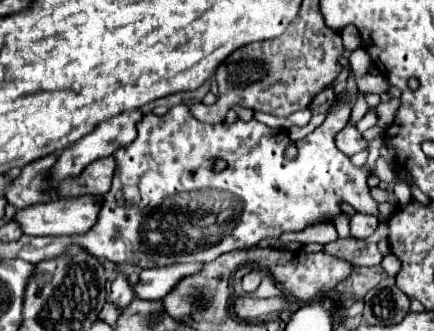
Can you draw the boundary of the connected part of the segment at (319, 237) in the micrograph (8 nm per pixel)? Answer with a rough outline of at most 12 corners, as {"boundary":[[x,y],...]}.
{"boundary":[[333,223],[308,226],[304,231],[282,235],[278,249],[290,243],[302,245],[334,243]]}

